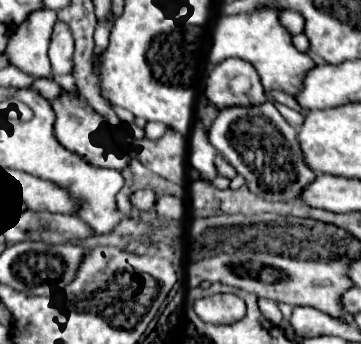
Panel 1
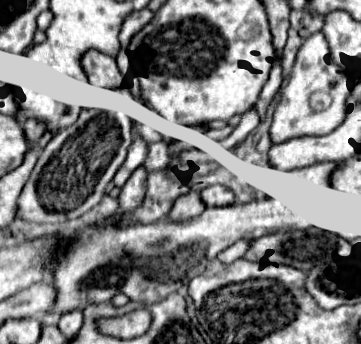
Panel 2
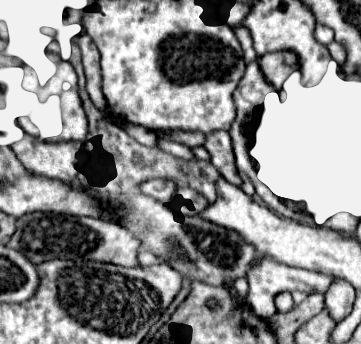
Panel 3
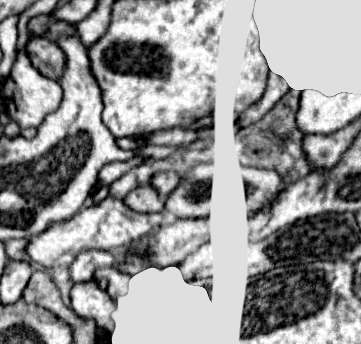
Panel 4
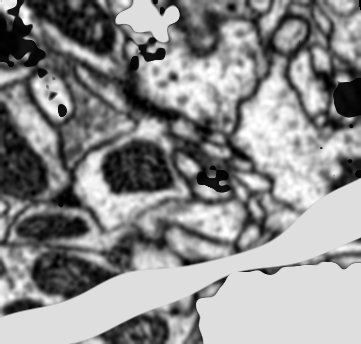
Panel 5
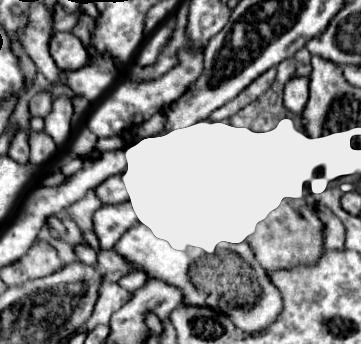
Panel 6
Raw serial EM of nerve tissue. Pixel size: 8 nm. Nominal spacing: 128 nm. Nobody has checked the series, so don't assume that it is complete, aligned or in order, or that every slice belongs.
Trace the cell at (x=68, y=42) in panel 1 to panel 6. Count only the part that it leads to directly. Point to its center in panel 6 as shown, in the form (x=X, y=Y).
(x=296, y=95)

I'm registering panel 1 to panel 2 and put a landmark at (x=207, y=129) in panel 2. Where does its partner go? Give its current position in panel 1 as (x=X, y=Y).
(x=174, y=138)

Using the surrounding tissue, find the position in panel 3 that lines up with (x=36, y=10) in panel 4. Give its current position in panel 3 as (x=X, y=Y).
(x=291, y=12)

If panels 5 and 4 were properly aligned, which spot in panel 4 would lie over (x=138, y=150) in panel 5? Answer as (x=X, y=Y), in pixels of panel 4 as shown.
(x=201, y=167)

